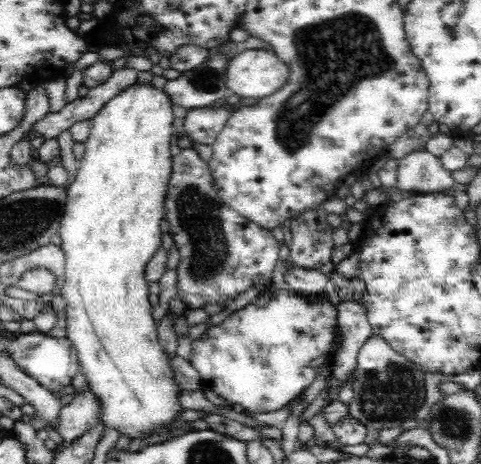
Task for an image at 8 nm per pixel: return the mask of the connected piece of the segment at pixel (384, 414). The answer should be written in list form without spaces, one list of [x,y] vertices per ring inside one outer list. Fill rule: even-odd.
[[[369,336],[359,348],[357,366],[352,372],[354,374],[353,392],[354,396],[350,401],[350,416],[360,421],[367,430],[383,428],[398,428],[402,422],[410,419],[421,409],[425,399],[424,373],[414,365],[414,362],[406,360],[390,348],[389,344],[381,336]]]

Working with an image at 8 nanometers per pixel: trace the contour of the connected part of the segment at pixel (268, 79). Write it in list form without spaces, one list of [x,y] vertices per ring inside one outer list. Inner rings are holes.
[[[240,49],[227,65],[226,88],[243,98],[264,99],[287,83],[289,67],[273,51]]]

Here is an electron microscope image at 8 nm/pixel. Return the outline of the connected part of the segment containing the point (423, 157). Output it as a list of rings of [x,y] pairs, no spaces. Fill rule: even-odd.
[[[422,150],[398,161],[396,186],[420,195],[440,193],[457,185],[438,157]]]

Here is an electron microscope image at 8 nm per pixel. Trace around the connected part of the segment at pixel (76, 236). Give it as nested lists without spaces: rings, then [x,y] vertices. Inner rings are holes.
[[[134,83],[125,89],[118,91],[107,103],[90,119],[91,129],[85,142],[84,158],[78,162],[78,174],[75,181],[67,189],[65,209],[63,212],[59,236],[62,239],[61,248],[65,255],[65,284],[62,288],[62,297],[66,302],[66,313],[68,313],[67,337],[74,343],[78,351],[81,371],[86,375],[87,385],[94,395],[98,395],[98,402],[104,404],[104,424],[112,424],[112,428],[120,430],[121,434],[138,436],[140,432],[152,430],[158,424],[172,422],[172,416],[180,412],[178,404],[178,393],[181,391],[176,387],[172,379],[173,374],[169,366],[169,357],[162,352],[158,344],[156,324],[152,317],[152,309],[149,304],[148,283],[145,278],[146,262],[154,256],[154,252],[160,248],[161,232],[160,220],[163,219],[165,208],[163,205],[168,181],[173,169],[170,140],[172,140],[172,124],[174,114],[172,113],[172,102],[163,88],[156,87],[152,83]]]

